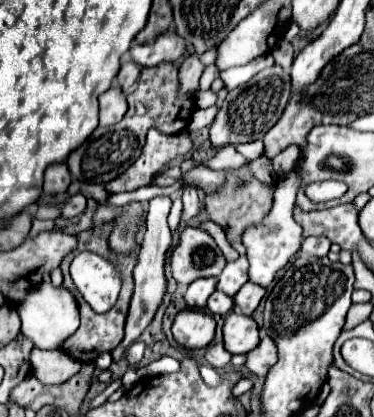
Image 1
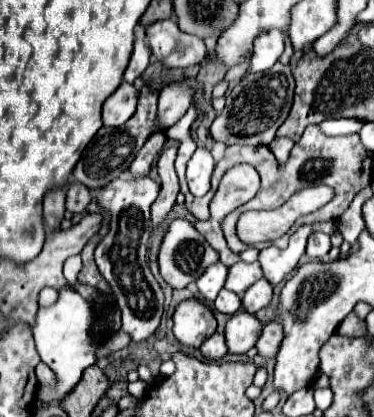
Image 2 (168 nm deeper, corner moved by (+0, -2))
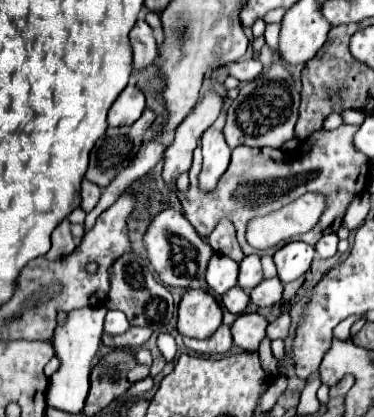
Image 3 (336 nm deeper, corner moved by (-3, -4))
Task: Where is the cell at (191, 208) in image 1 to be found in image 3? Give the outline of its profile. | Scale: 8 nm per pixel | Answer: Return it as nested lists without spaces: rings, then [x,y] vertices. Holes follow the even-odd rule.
[[[210,127],[202,135],[200,147],[202,147],[202,155],[204,155],[204,165],[200,171],[200,187],[212,189],[212,185],[216,185],[220,175],[228,169],[232,149],[228,147],[228,143],[224,139],[222,129],[216,129],[216,127]]]

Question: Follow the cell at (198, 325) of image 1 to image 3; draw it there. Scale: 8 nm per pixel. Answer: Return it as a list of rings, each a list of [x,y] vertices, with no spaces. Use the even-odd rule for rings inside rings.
[[[188,289],[178,305],[178,331],[184,337],[206,339],[222,323],[220,303],[204,289]]]

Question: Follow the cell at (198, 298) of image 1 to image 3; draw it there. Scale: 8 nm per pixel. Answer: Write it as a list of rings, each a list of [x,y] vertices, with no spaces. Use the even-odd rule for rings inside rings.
[[[212,255],[206,271],[206,281],[214,295],[224,295],[238,283],[238,263],[226,255]]]

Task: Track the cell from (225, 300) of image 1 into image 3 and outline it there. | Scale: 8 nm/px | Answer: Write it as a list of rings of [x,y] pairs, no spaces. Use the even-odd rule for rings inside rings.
[[[236,285],[236,287],[228,289],[228,293],[222,295],[222,303],[226,305],[226,309],[228,309],[230,313],[240,315],[240,313],[244,313],[246,305],[250,303],[250,297],[248,297],[248,293],[246,293],[242,287]]]

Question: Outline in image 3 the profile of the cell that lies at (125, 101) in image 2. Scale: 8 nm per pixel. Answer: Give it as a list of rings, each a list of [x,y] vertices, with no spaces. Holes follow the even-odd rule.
[[[128,83],[126,89],[118,95],[118,99],[114,101],[114,105],[108,111],[110,127],[132,125],[134,121],[140,119],[144,107],[146,107],[146,101],[144,101],[142,91],[134,83]]]

